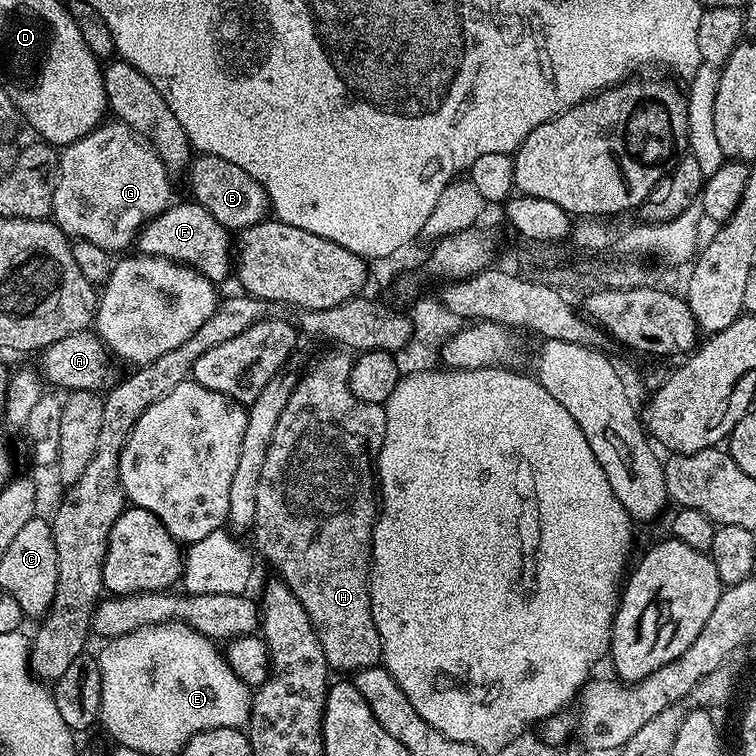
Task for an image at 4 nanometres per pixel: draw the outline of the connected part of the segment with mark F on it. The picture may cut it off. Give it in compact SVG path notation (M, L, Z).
M173 202L162 214L148 221L140 229L139 251L145 256L161 256L186 264L213 282L231 277L234 272L234 240L229 229L224 228L222 222L210 214L210 210L195 202L187 203Z

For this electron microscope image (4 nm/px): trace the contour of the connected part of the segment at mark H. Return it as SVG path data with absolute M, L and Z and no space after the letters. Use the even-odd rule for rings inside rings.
M336 350L320 356L316 365L305 376L297 379L294 390L278 418L278 426L274 426L274 438L270 438L270 446L266 450L266 462L262 465L262 478L258 478L258 510L256 511L255 551L268 559L275 575L284 581L284 585L292 591L294 598L302 602L302 610L310 614L310 622L318 634L318 642L322 642L322 650L326 654L329 669L340 671L340 674L355 674L364 668L374 668L381 663L380 639L378 626L374 626L374 618L370 610L370 590L368 576L372 573L372 528L376 525L378 515L378 492L374 487L374 461L380 454L380 447L386 438L386 414L383 404L371 404L354 398L354 390L350 390L350 370L353 357L347 351Z

